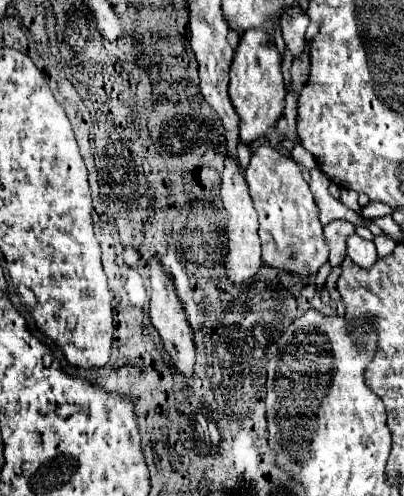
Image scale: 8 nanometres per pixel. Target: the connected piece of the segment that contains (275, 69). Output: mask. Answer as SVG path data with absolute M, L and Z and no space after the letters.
M247 30L233 56L229 76L229 98L239 114L239 138L243 144L253 144L263 138L271 126L275 126L285 108L287 92L275 42L267 42L267 34L259 34L259 30Z

